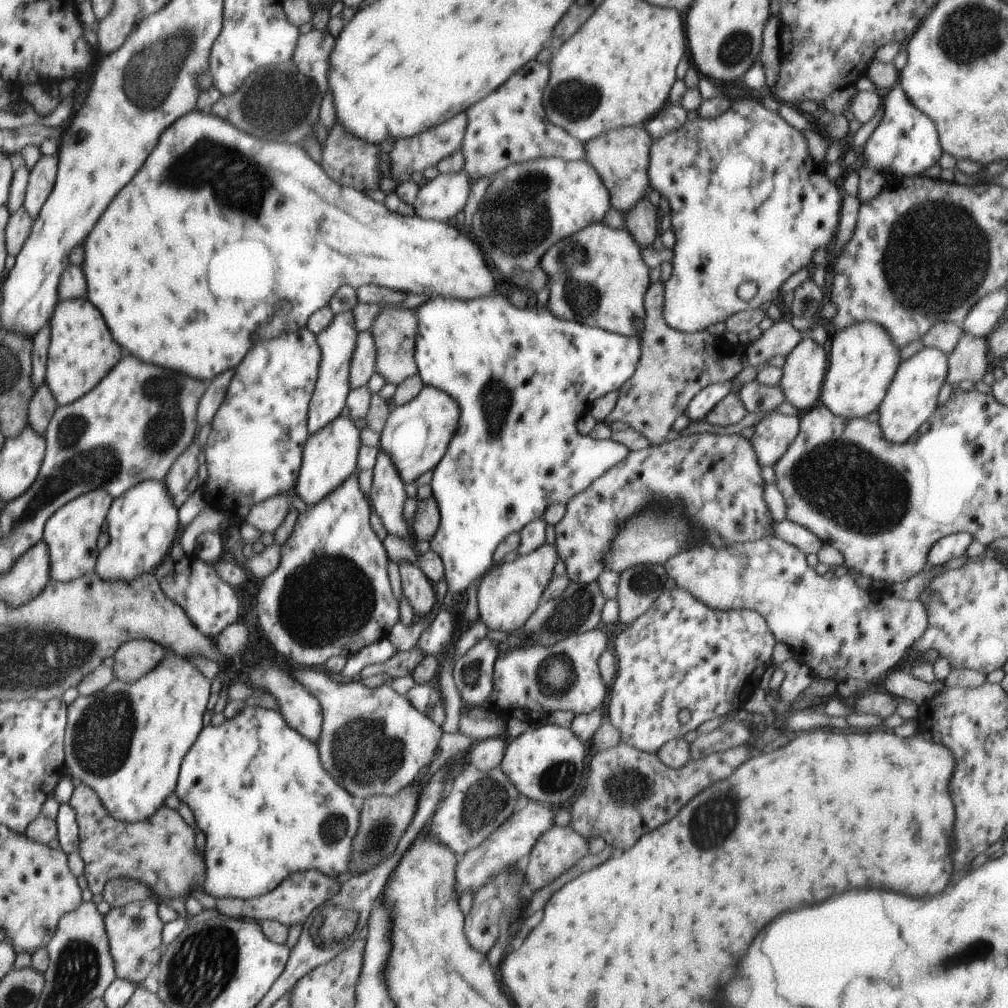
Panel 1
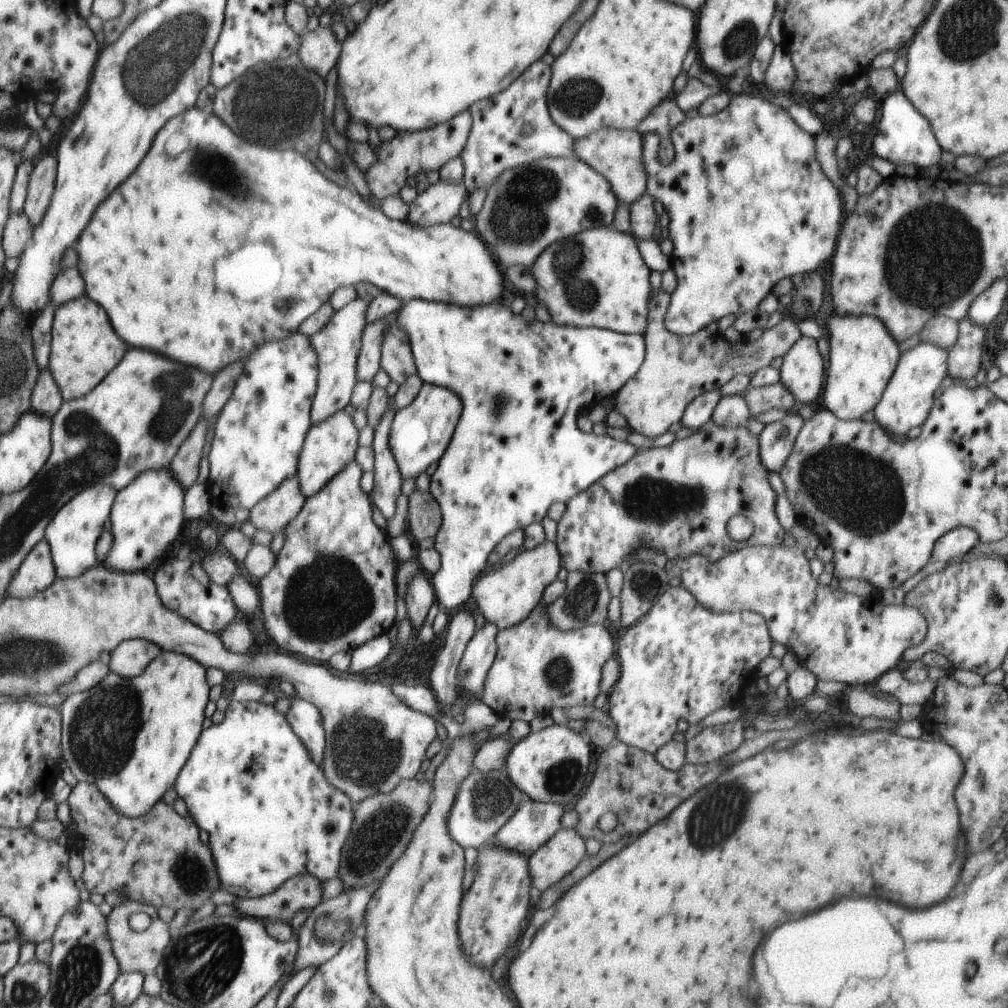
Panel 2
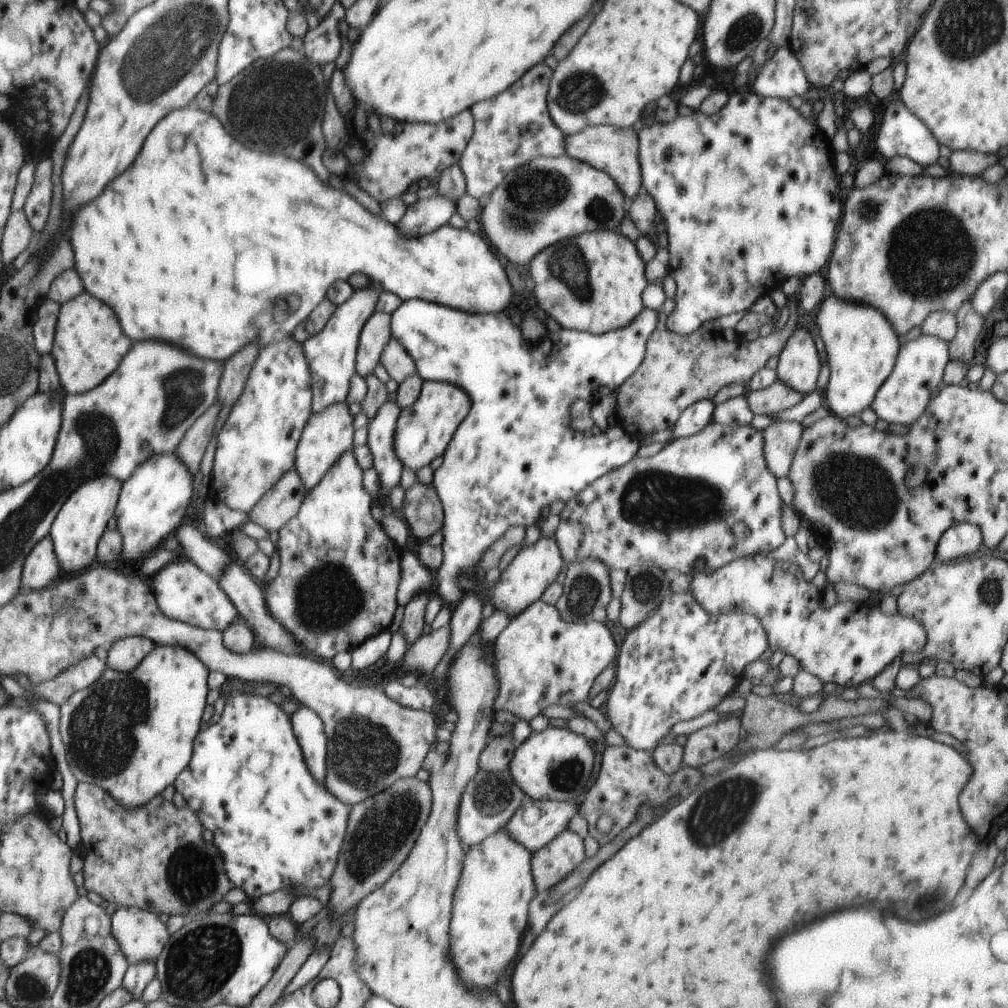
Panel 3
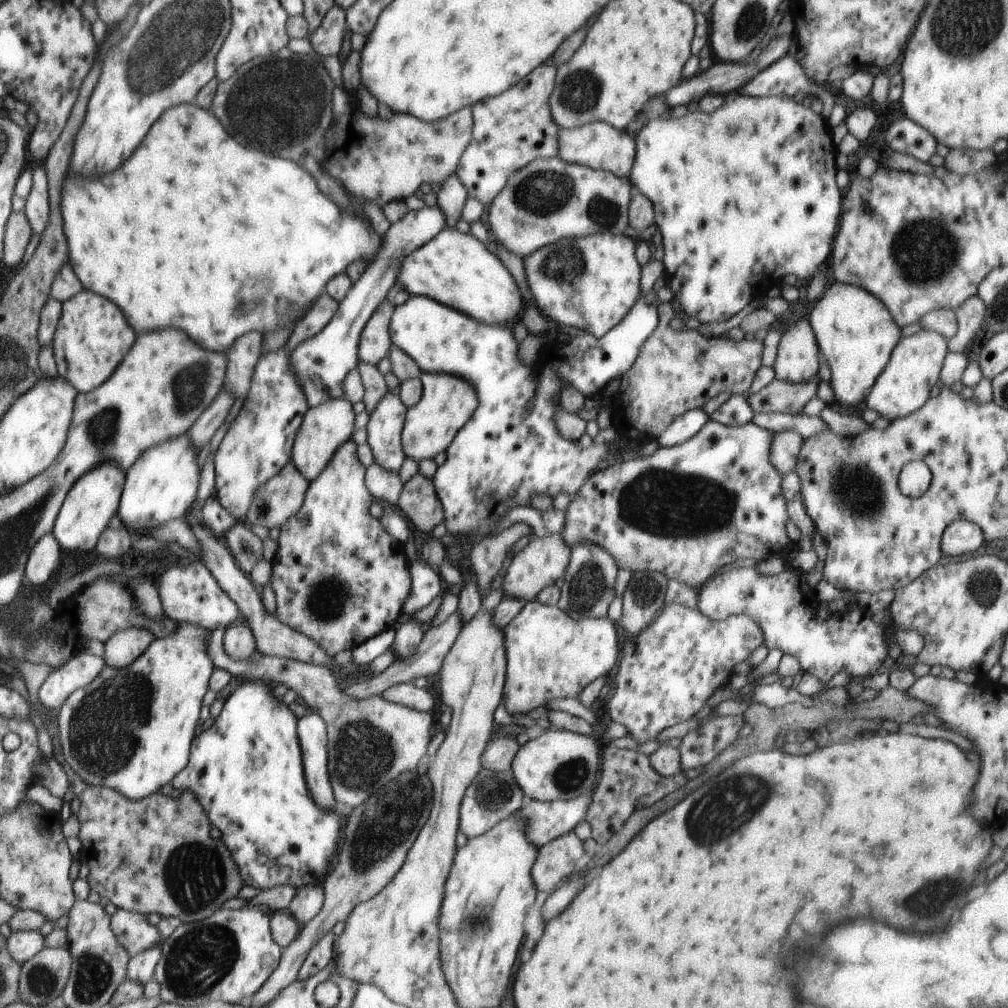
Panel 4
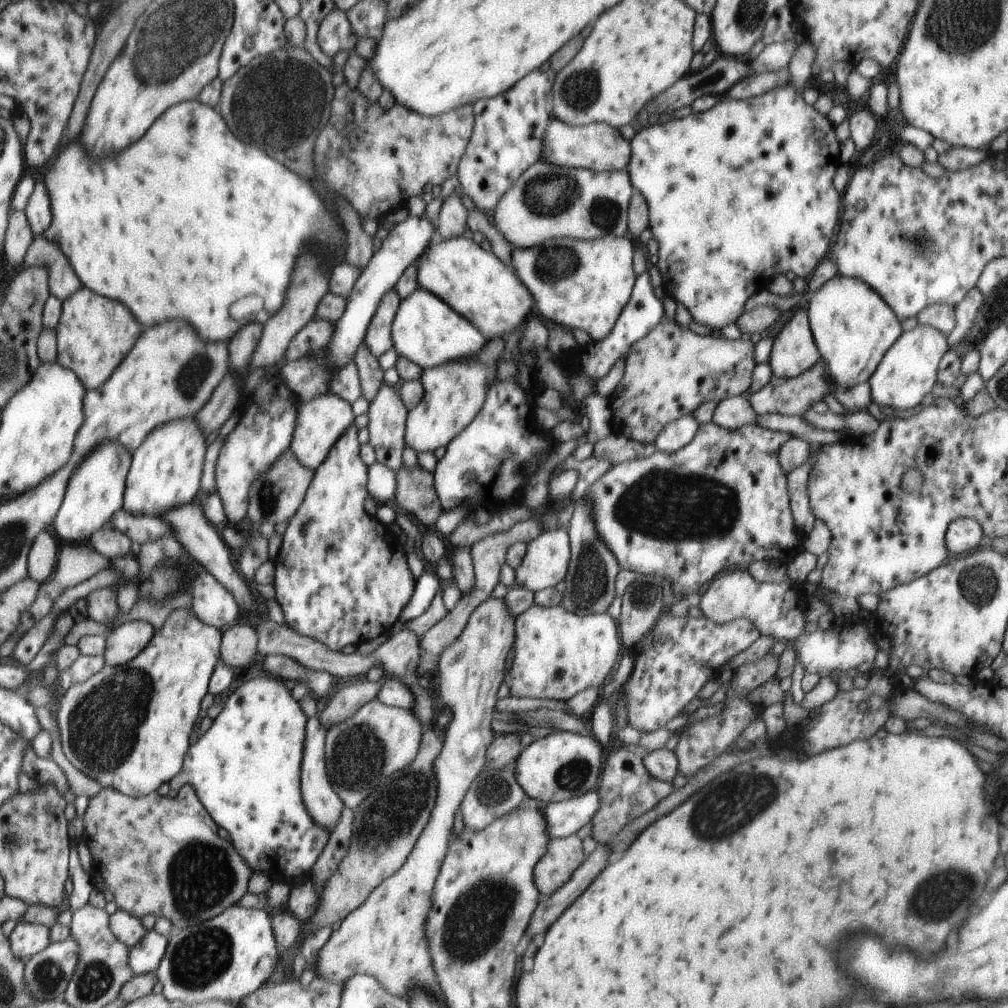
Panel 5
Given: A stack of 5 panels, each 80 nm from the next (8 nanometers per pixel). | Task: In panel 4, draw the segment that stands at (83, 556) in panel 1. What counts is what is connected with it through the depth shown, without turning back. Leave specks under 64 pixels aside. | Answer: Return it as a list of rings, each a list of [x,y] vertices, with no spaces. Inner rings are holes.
[[[106,462],[92,472],[86,472],[67,496],[60,514],[57,516],[56,526],[51,534],[57,538],[62,552],[72,554],[90,554],[100,532],[108,526],[110,518],[118,512],[118,504],[125,484],[125,474],[114,462]]]

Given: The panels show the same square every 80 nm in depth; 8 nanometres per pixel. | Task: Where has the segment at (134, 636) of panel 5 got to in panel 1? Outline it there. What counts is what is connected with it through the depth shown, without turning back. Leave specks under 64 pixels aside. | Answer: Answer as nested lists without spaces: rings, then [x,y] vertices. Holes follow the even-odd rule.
[[[134,639],[117,648],[112,670],[122,682],[133,683],[157,667],[165,654],[165,648],[154,641]]]

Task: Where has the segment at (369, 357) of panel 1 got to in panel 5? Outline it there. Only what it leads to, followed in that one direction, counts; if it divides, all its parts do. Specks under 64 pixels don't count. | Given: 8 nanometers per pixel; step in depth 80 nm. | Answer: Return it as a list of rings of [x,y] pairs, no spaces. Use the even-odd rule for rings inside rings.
[[[390,289],[380,299],[378,308],[368,325],[364,343],[369,346],[377,359],[393,348],[391,324],[400,301],[397,290]]]

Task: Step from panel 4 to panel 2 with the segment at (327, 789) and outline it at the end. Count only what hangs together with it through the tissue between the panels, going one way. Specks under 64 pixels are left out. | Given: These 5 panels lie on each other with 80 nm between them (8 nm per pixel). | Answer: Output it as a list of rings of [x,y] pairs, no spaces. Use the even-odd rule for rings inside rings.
[[[294,696],[285,716],[294,734],[307,748],[313,761],[322,768],[325,751],[325,730],[321,712],[310,701]]]

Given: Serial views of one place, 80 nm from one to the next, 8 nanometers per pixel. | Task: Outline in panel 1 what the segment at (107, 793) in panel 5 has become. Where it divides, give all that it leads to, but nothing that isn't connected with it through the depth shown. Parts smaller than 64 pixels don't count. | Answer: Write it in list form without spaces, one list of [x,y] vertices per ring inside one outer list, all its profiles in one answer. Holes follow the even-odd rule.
[[[82,782],[75,783],[75,789],[69,800],[69,805],[74,809],[75,817],[77,820],[76,825],[79,828],[79,853],[85,862],[85,869],[83,874],[85,875],[88,883],[87,888],[89,895],[100,893],[102,894],[107,884],[110,884],[110,882],[116,878],[130,879],[143,884],[144,887],[148,887],[151,890],[151,898],[148,898],[148,900],[152,900],[156,904],[161,904],[162,902],[164,902],[164,900],[170,900],[170,898],[181,899],[184,894],[190,895],[192,890],[194,890],[195,888],[202,888],[203,890],[207,874],[205,867],[205,856],[201,855],[197,851],[197,844],[195,841],[195,828],[191,827],[189,824],[186,824],[186,821],[182,820],[180,813],[176,809],[171,809],[164,804],[164,806],[158,808],[158,810],[156,810],[156,812],[152,814],[150,818],[146,818],[146,820],[141,820],[137,823],[125,823],[119,821],[118,819],[115,819],[114,816],[112,816],[110,812],[107,811],[107,808],[103,804],[102,800],[100,800],[97,792],[93,788],[90,788],[90,785],[84,784]]]

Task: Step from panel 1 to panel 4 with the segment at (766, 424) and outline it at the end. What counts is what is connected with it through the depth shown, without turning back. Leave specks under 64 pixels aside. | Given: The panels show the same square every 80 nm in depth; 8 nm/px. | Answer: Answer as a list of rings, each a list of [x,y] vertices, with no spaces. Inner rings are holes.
[[[794,430],[774,433],[770,446],[770,462],[782,477],[794,471],[802,442],[802,436]]]

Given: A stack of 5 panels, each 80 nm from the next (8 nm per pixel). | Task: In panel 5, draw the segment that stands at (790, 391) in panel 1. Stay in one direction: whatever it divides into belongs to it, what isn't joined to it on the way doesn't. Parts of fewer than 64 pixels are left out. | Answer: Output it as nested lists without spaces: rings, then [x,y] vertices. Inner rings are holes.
[[[798,310],[773,340],[768,363],[774,376],[794,378],[822,360],[806,310]]]

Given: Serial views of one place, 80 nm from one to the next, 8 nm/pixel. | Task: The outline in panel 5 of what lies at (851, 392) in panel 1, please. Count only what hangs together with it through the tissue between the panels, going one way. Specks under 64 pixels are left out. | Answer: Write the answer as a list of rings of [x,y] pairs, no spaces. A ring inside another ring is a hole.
[[[836,275],[825,282],[819,289],[808,291],[809,325],[822,360],[828,365],[830,378],[843,389],[852,389],[860,383],[868,382],[882,362],[890,346],[900,338],[903,329],[892,308],[862,280]]]

